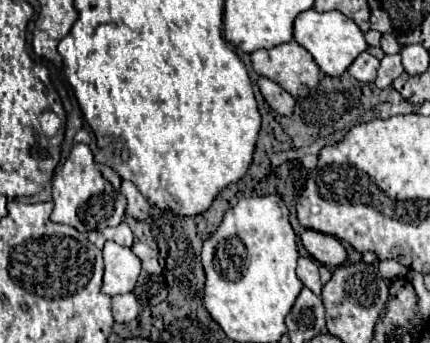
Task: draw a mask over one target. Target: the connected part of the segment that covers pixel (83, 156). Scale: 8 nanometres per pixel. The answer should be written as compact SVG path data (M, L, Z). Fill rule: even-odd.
M75 144L65 164L55 172L53 204L55 208L51 212L51 220L69 224L77 228L79 232L91 232L91 230L103 230L107 226L117 226L123 222L125 208L127 208L125 196L101 176L99 168L95 166L93 152L87 144Z

